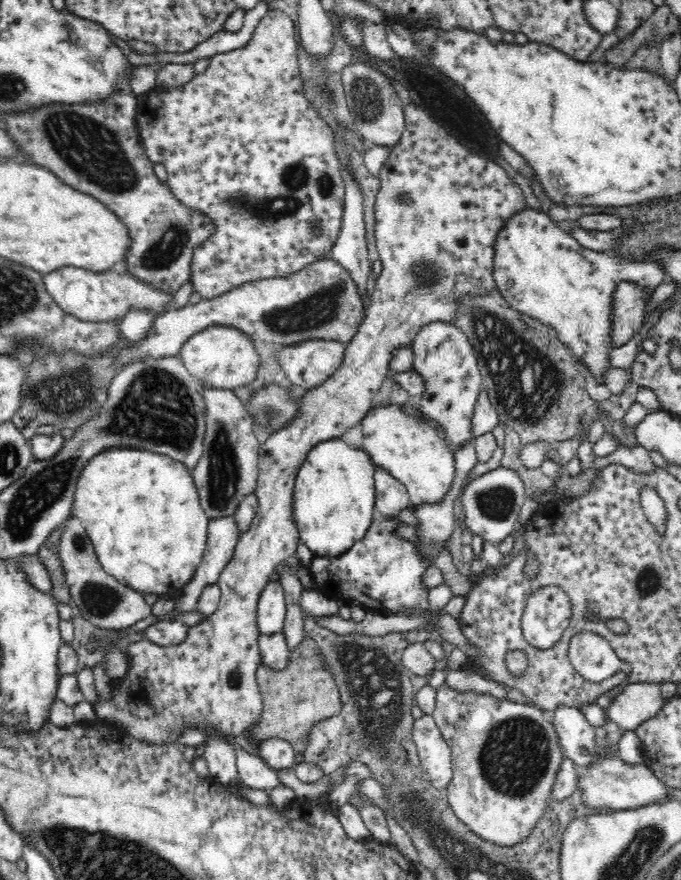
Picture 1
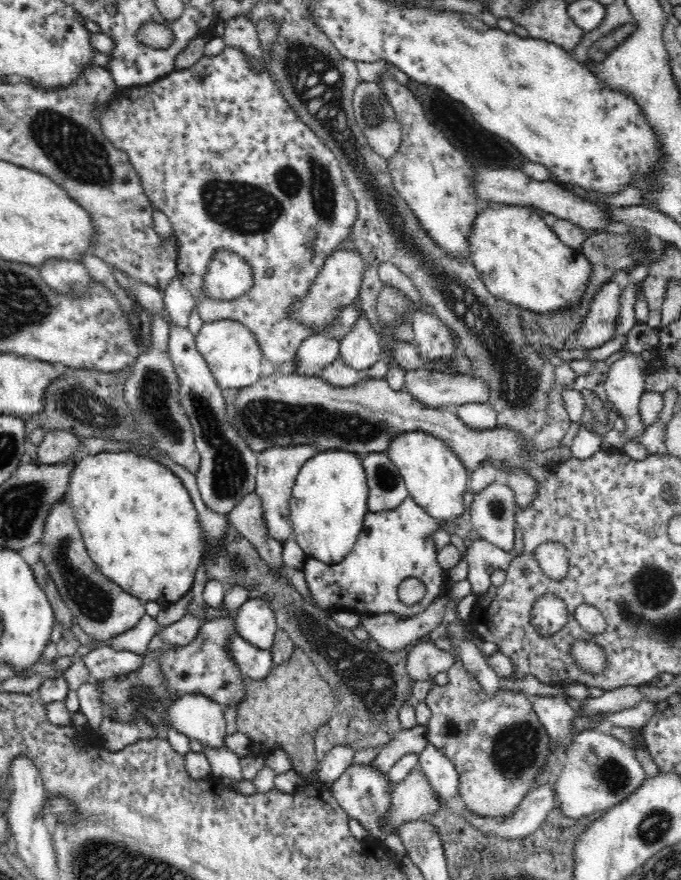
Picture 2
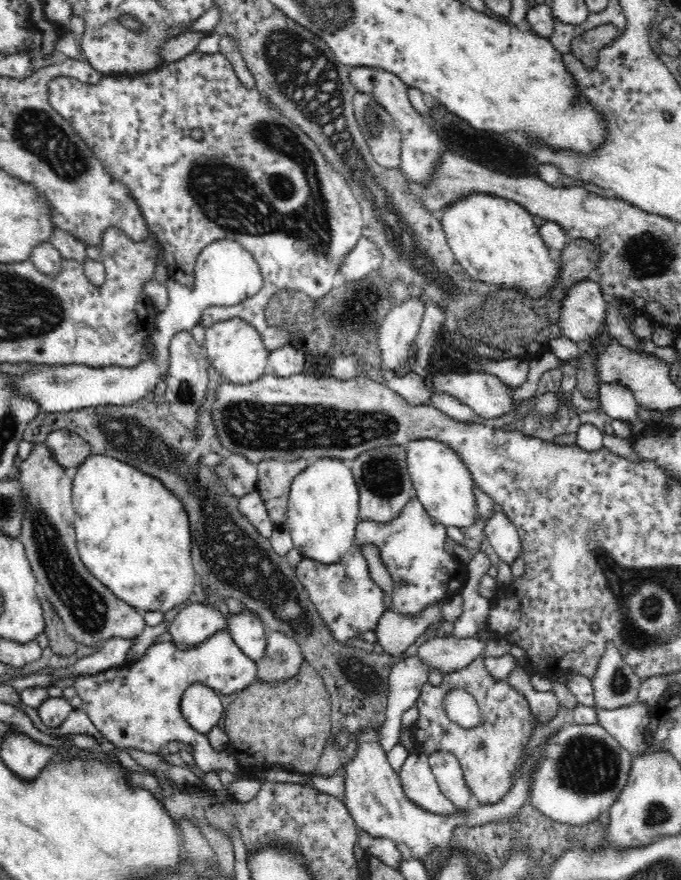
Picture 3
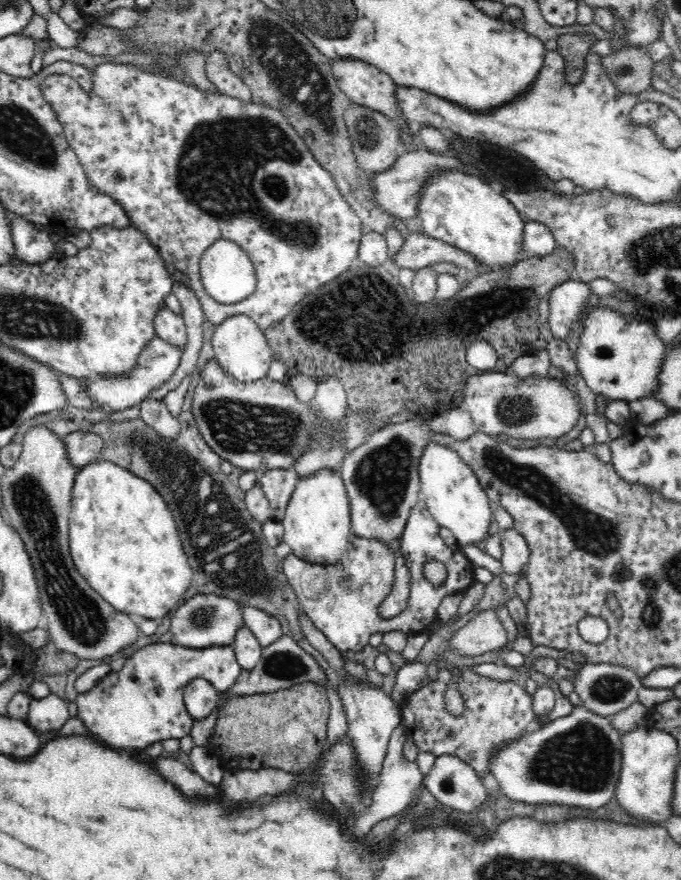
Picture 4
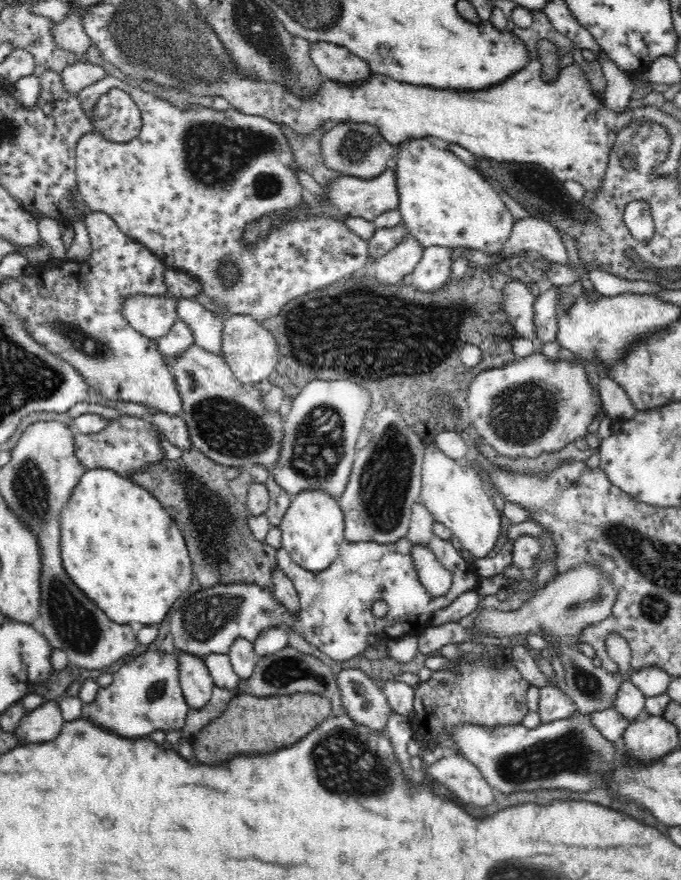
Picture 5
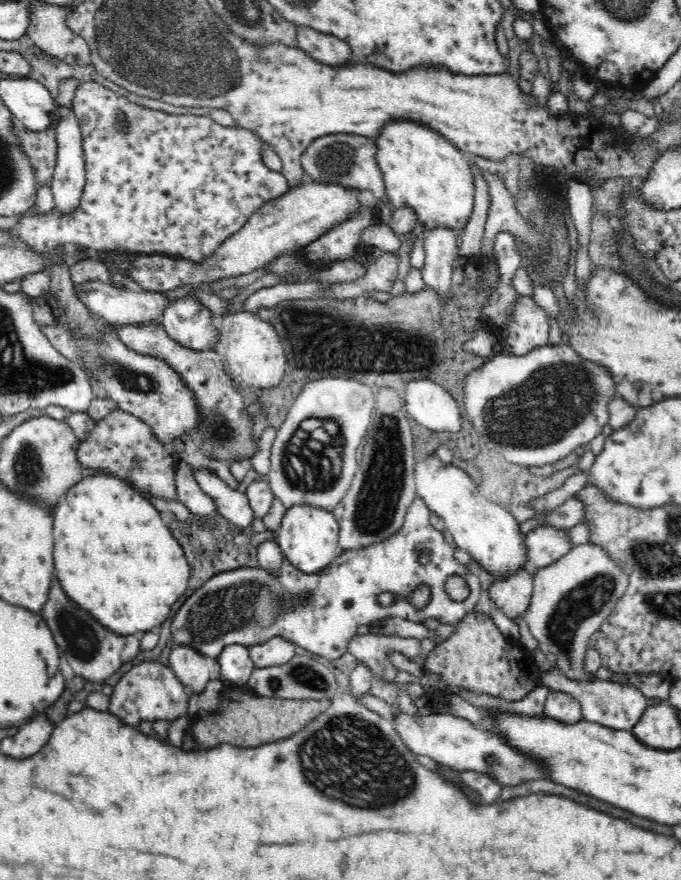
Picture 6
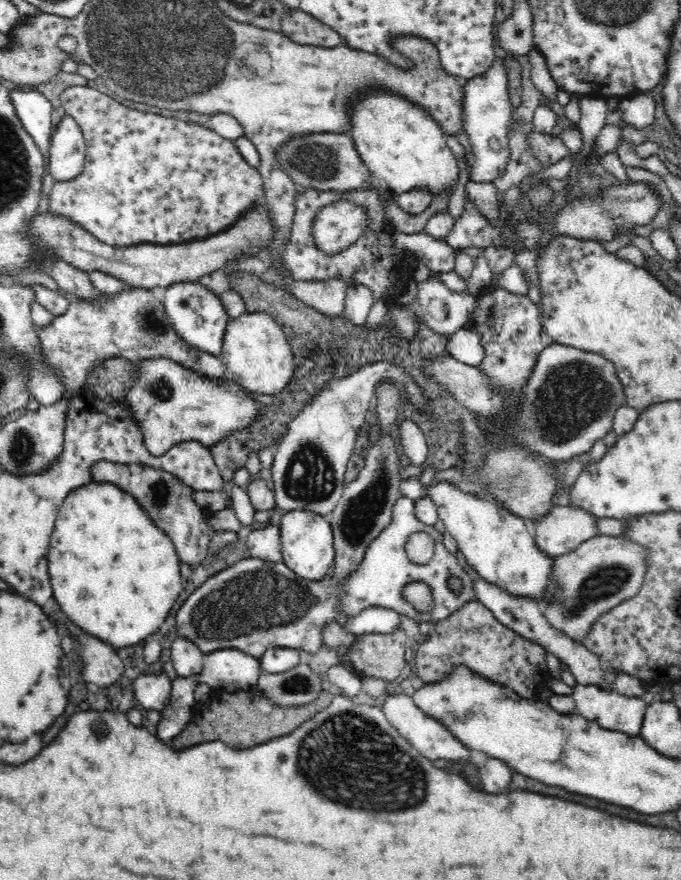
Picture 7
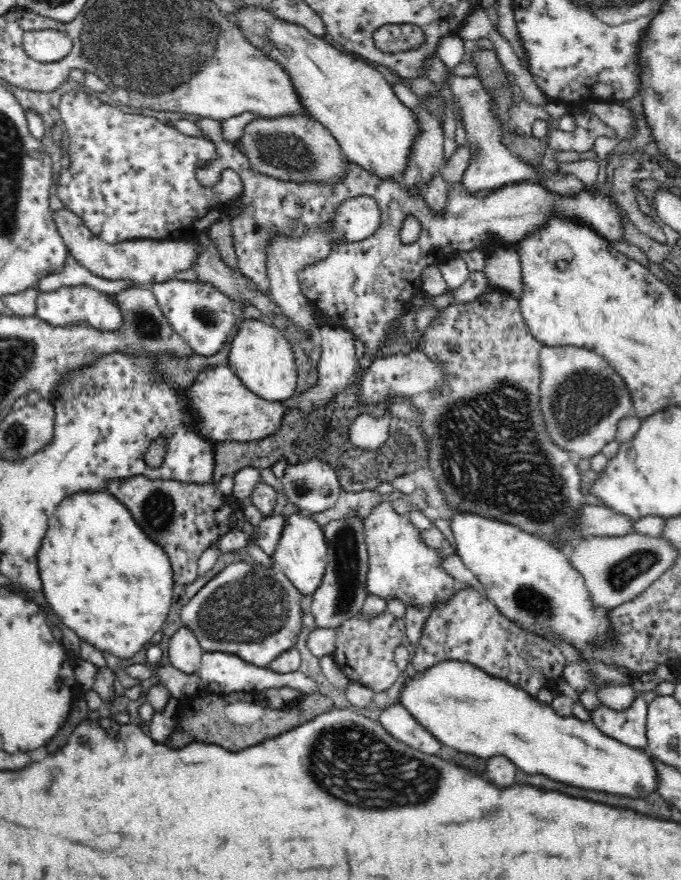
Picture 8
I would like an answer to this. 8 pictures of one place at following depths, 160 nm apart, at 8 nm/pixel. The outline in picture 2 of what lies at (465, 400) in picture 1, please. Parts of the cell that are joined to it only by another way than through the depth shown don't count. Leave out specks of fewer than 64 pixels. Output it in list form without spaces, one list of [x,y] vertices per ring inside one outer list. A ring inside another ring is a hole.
[[[425,309],[412,312],[412,328],[418,352],[424,360],[448,358],[459,353],[450,341],[446,324]]]

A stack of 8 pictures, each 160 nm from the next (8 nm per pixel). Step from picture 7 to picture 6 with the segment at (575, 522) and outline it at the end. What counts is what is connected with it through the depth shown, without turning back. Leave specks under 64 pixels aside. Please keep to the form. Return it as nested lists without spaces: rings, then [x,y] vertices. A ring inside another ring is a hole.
[[[540,526],[525,534],[528,569],[533,571],[550,566],[559,558],[570,552],[574,546],[569,540],[570,530],[555,527]]]

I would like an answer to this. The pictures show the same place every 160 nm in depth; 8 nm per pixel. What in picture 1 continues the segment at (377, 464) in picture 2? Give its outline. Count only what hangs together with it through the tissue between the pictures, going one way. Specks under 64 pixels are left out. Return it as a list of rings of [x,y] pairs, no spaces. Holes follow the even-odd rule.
[[[375,466],[375,504],[374,508],[383,515],[396,516],[406,507],[411,507],[405,486],[392,477],[385,469]]]

